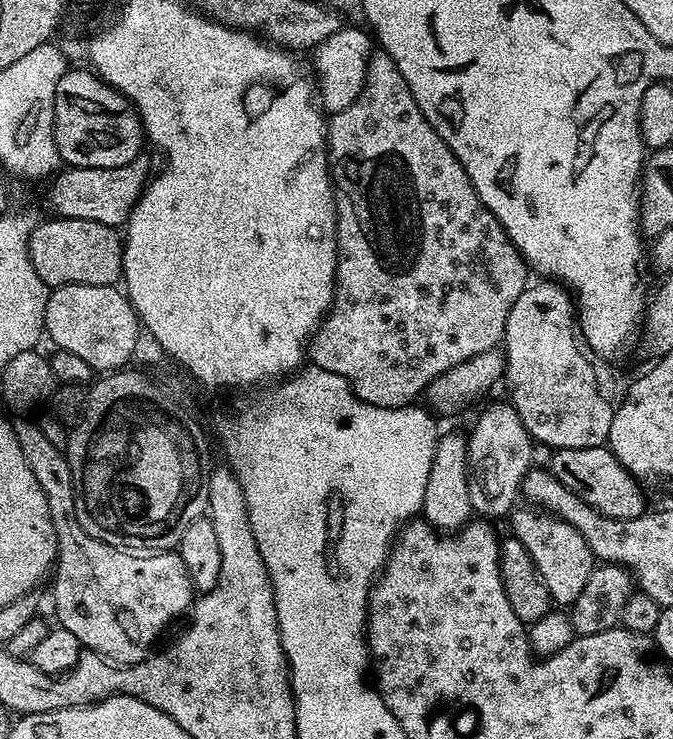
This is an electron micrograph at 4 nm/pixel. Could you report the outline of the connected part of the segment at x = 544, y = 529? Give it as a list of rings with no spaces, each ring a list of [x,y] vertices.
[[[535,506],[517,507],[511,513],[511,535],[516,536],[526,546],[546,590],[550,594],[553,605],[571,606],[582,594],[582,586],[586,586],[586,578],[590,578],[594,567],[594,557],[586,538],[574,530],[561,516]]]

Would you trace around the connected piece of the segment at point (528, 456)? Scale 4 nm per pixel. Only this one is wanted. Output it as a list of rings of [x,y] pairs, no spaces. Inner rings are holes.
[[[511,403],[492,404],[476,420],[468,437],[468,485],[472,511],[477,517],[507,517],[513,511],[522,492],[524,475],[533,467],[531,434],[522,426]],[[513,503],[513,504],[512,504]]]

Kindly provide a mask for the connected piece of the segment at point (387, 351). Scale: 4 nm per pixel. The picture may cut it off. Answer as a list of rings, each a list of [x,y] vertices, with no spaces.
[[[377,51],[369,60],[362,94],[358,94],[358,98],[350,106],[346,106],[346,110],[331,113],[327,126],[328,162],[336,197],[336,291],[332,306],[312,335],[306,352],[315,367],[330,370],[346,378],[358,399],[383,408],[402,408],[411,405],[415,401],[412,399],[419,392],[420,395],[427,393],[428,387],[439,376],[446,374],[446,370],[478,354],[493,351],[503,341],[506,318],[510,318],[510,306],[518,302],[518,298],[528,287],[530,269],[519,250],[510,242],[498,218],[494,218],[482,198],[478,198],[466,170],[458,162],[450,146],[446,146],[446,142],[438,138],[430,122],[426,122],[422,110],[418,110],[418,102],[414,102],[414,94],[406,78],[402,78],[398,66],[384,51]]]

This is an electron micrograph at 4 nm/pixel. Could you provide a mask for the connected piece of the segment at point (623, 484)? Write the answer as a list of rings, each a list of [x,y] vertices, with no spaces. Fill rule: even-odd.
[[[601,446],[598,448],[558,448],[551,453],[552,465],[550,471],[566,490],[570,490],[586,502],[595,512],[604,516],[629,520],[638,518],[646,510],[644,492],[641,481],[631,476],[618,462],[611,448]]]

